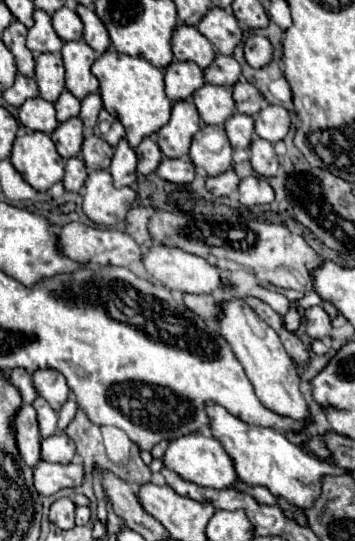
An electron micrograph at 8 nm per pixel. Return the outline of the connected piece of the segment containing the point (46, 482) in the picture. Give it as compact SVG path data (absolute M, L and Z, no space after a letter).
M40 460L32 472L34 472L36 490L42 496L56 494L62 488L72 488L82 482L82 464L80 462L50 464L50 462Z

